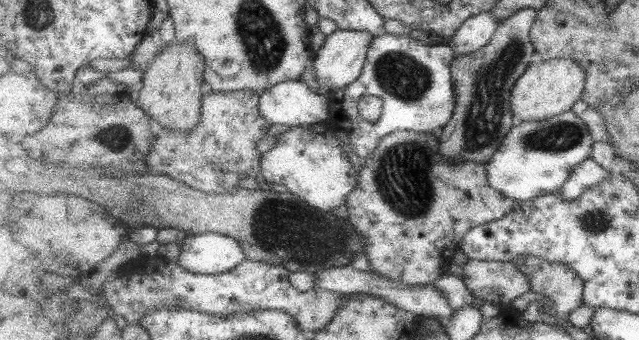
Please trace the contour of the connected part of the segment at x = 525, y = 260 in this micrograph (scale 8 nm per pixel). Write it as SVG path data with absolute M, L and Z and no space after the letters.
M536 255L521 257L514 263L532 280L533 291L550 299L553 303L550 314L556 316L557 319L571 321L572 311L585 305L585 279L566 264L550 263L541 257L536 257Z

